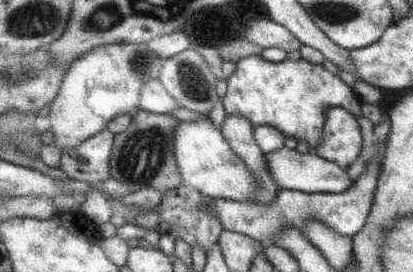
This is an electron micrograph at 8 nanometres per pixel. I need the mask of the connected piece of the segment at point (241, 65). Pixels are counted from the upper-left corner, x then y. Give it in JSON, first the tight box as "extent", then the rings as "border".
{"extent":[220,55,362,150],"border":[[[249,55],[236,61],[235,69],[226,79],[226,92],[220,98],[226,115],[238,115],[251,122],[251,125],[268,125],[280,131],[285,137],[293,137],[295,141],[305,141],[309,150],[321,141],[323,124],[330,107],[342,107],[351,115],[362,115],[361,101],[354,91],[337,75],[323,69],[321,64],[313,64],[299,58],[290,60],[286,57],[279,62],[265,60],[260,55]]]}

